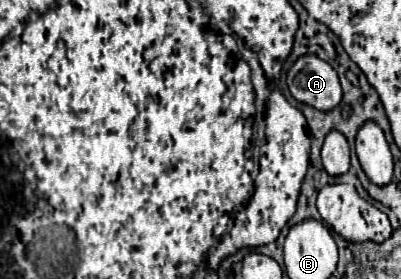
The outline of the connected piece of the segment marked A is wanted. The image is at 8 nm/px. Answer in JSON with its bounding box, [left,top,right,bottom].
[287,55,341,111]

